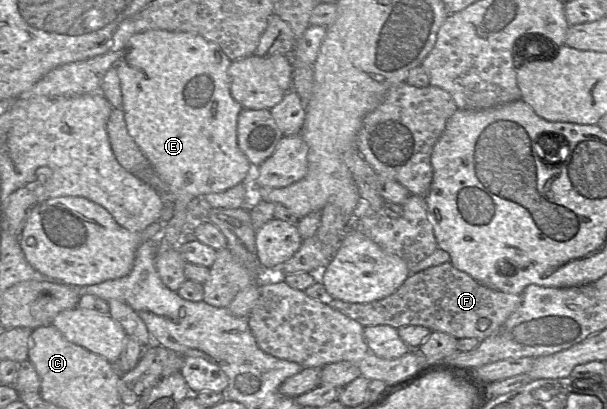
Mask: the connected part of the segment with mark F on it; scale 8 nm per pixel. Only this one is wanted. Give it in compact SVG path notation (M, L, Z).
M451 262L410 274L390 296L371 303L349 303L334 299L329 305L363 327L389 325L399 328L420 325L431 331L445 332L457 339L477 338L482 341L492 335L515 312L522 302L518 294L488 288L456 269Z

